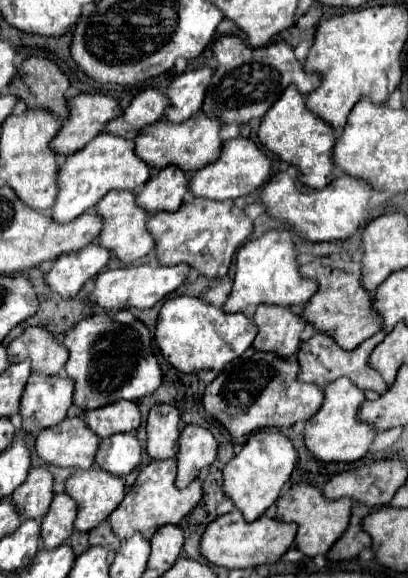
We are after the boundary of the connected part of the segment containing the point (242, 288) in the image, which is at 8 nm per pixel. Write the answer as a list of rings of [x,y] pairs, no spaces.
[[[268,230],[260,238],[246,242],[236,256],[236,276],[228,302],[222,306],[226,312],[248,312],[258,304],[278,304],[278,306],[300,306],[306,304],[318,290],[316,280],[300,276],[298,250],[292,242],[292,232]]]

